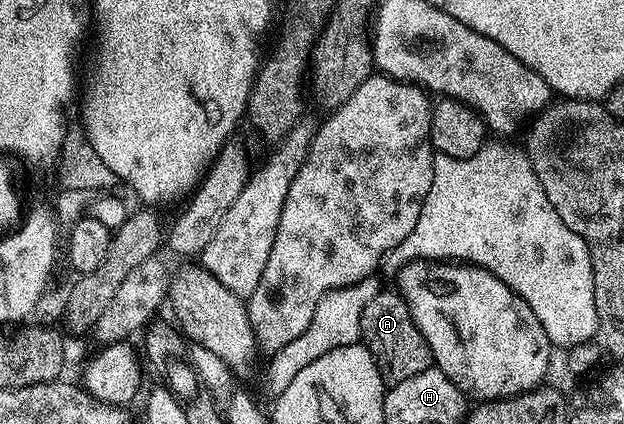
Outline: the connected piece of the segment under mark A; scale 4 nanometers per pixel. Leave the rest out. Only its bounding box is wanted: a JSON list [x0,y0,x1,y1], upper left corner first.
[361,290,433,385]

